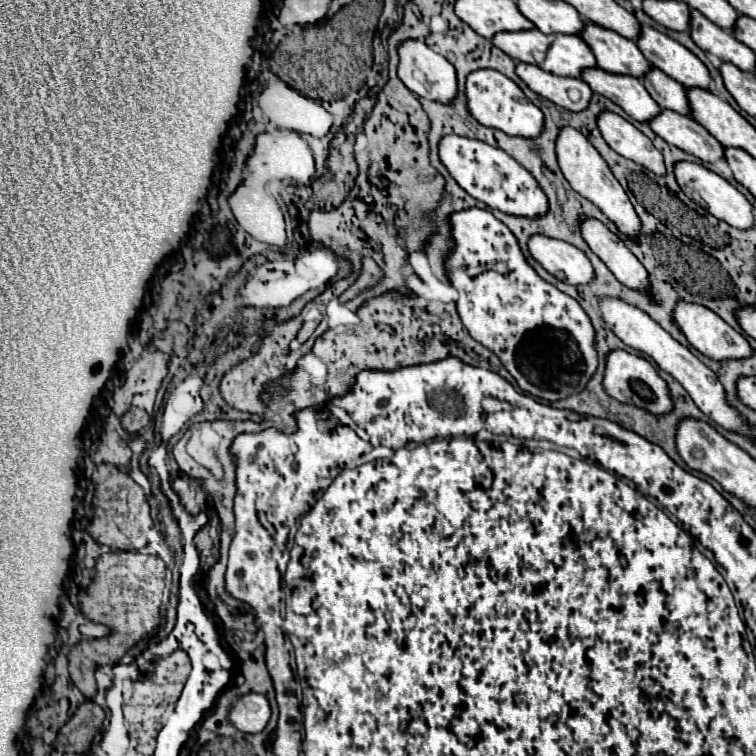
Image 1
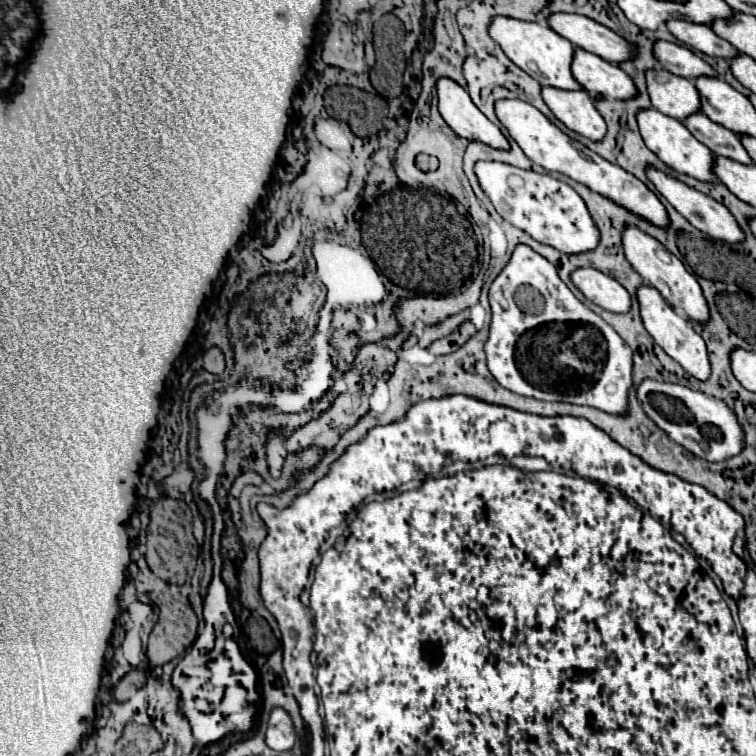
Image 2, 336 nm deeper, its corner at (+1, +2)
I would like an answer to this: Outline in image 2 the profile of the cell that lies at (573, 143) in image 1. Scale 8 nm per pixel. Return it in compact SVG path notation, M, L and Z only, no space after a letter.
M625 225L621 241L623 241L623 251L625 251L627 261L635 267L635 271L641 275L641 279L645 283L659 289L659 293L667 299L667 303L671 307L685 311L693 321L705 321L709 317L707 301L703 297L703 291L701 291L699 283L695 281L695 277L685 269L685 265L663 243L659 243L655 237L647 235L645 231L637 229L635 225Z

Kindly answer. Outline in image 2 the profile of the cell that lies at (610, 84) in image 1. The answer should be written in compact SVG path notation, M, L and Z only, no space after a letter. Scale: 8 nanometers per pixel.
M653 107L649 109L641 109L637 113L637 123L639 123L639 131L643 135L643 141L645 145L663 161L667 163L669 167L673 167L675 171L679 173L685 173L685 175L691 175L699 181L715 181L713 173L711 173L711 165L713 165L713 153L703 145L699 143L691 133L689 129L679 121L679 119L673 119Z

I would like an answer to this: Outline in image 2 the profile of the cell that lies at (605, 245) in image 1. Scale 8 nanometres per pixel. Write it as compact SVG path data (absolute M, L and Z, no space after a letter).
M647 283L639 285L637 287L637 301L639 301L639 313L643 319L643 325L651 333L655 343L661 345L669 357L679 361L689 375L705 381L709 377L709 357L707 357L707 349L705 349L701 335L697 335L693 331L693 327L689 325L687 319L683 319L681 315L675 313L675 309L663 299L663 295L653 285L647 285Z

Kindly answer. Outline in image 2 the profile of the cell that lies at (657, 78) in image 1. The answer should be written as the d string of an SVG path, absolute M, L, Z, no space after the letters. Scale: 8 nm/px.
M693 113L685 117L683 123L691 131L691 135L705 143L715 155L723 155L739 163L751 163L739 137L733 131L721 127L719 123L713 123L705 113Z

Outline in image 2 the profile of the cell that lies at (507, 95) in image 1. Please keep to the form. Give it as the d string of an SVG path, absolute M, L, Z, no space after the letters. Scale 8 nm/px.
M499 99L499 101L495 101L495 113L497 113L497 119L507 127L509 135L517 141L517 145L523 149L523 153L533 163L545 167L547 171L565 173L573 181L587 185L589 189L593 189L595 193L599 193L603 197L609 197L613 203L633 211L635 215L647 219L649 223L653 223L657 227L669 225L669 217L667 217L667 211L665 211L663 203L635 175L627 173L625 169L621 169L613 163L609 163L607 159L603 159L601 155L597 155L595 151L591 151L583 143L567 137L563 131L557 129L555 123L551 123L531 103L521 101L521 99Z

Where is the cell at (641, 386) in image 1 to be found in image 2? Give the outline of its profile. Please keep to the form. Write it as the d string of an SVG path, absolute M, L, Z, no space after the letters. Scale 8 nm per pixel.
M643 379L637 385L637 401L641 403L647 417L663 429L671 441L683 445L693 455L705 461L721 461L729 455L737 455L743 447L741 427L733 411L719 399L707 397L705 393L691 391L677 383L665 383L657 379Z

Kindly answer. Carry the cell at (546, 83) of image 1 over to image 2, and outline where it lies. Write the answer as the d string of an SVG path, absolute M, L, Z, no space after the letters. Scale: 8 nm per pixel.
M541 87L541 97L553 115L571 131L601 141L605 135L605 121L595 109L595 99L587 91L565 91L557 87Z

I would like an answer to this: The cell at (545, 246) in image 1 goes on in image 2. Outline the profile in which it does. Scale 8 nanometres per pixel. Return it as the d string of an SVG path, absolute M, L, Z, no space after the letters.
M593 267L575 269L571 273L571 281L589 301L607 311L623 313L631 307L631 295L625 291L625 287Z

